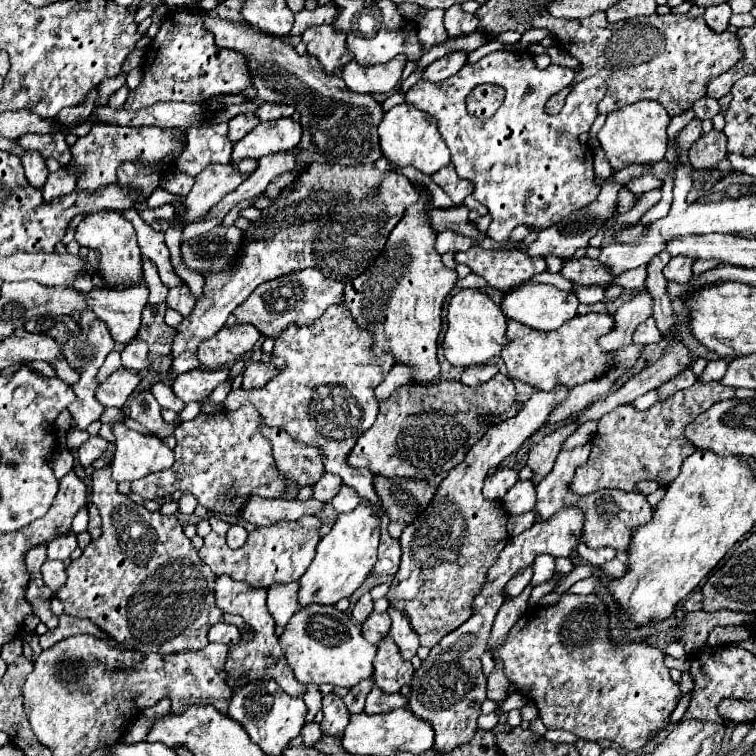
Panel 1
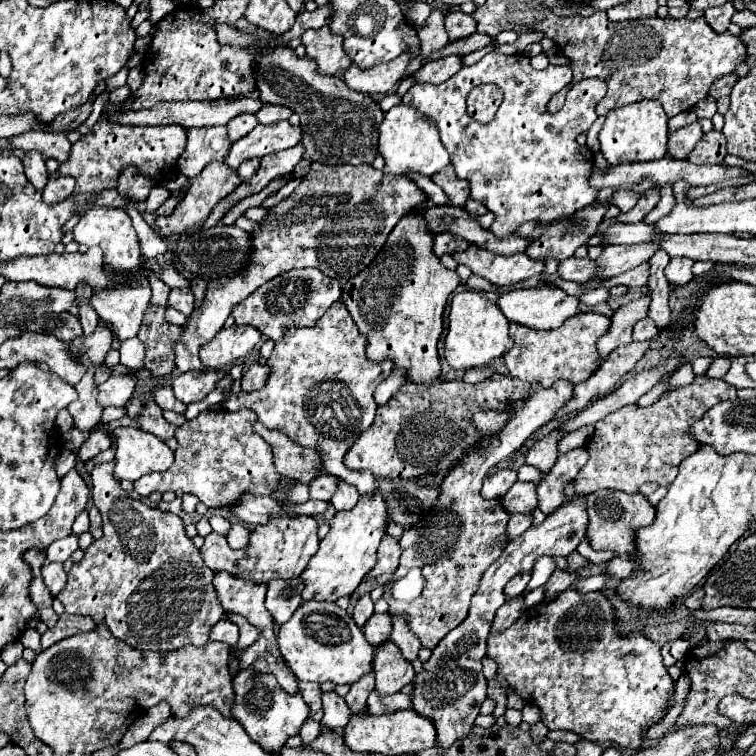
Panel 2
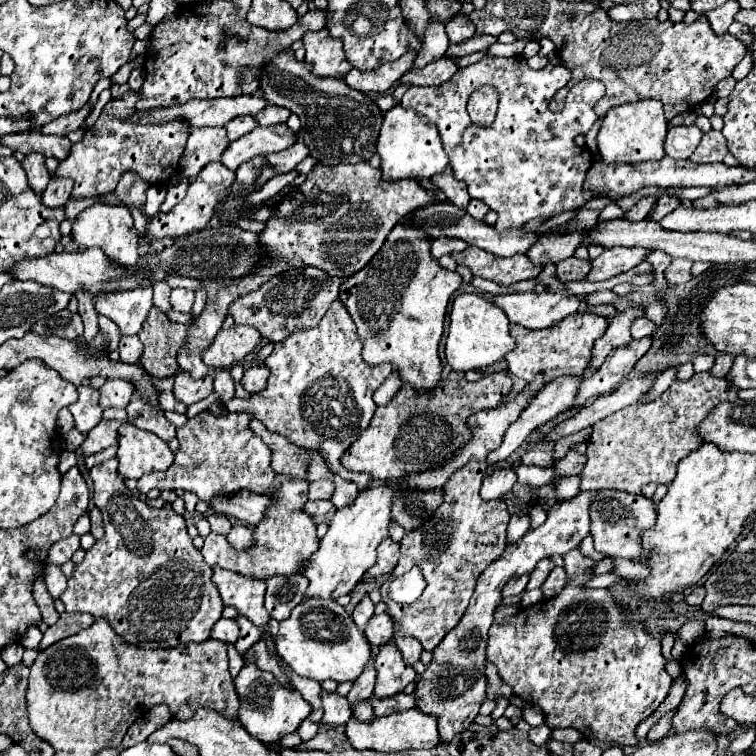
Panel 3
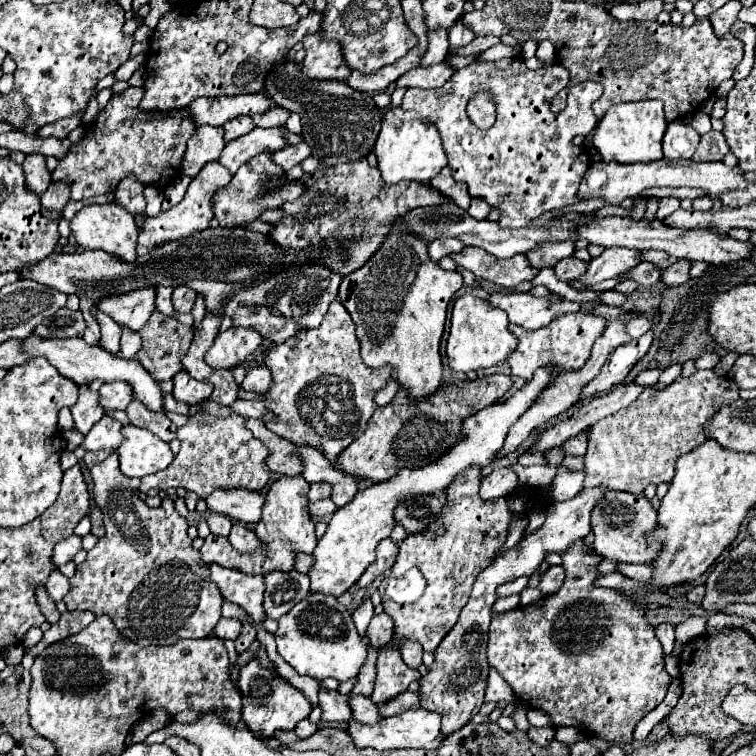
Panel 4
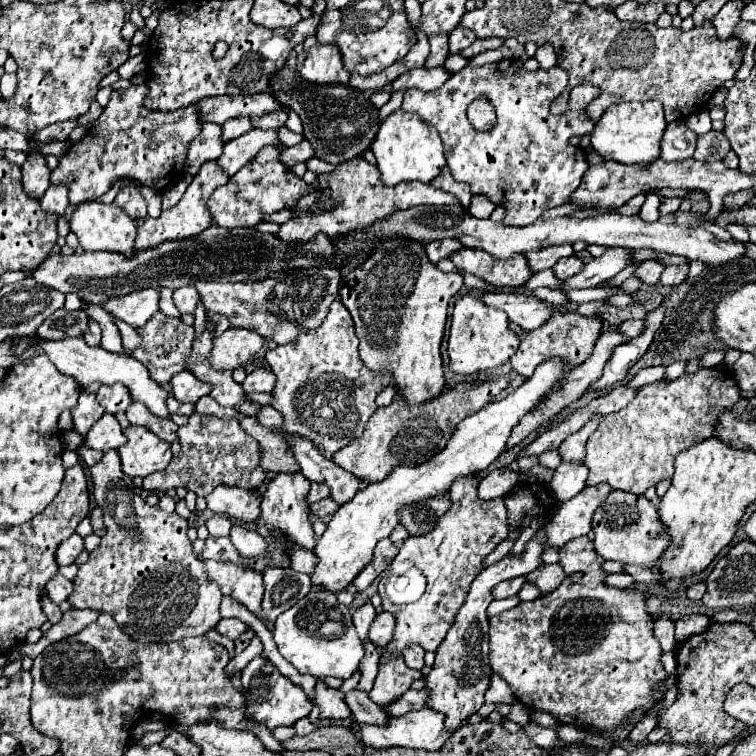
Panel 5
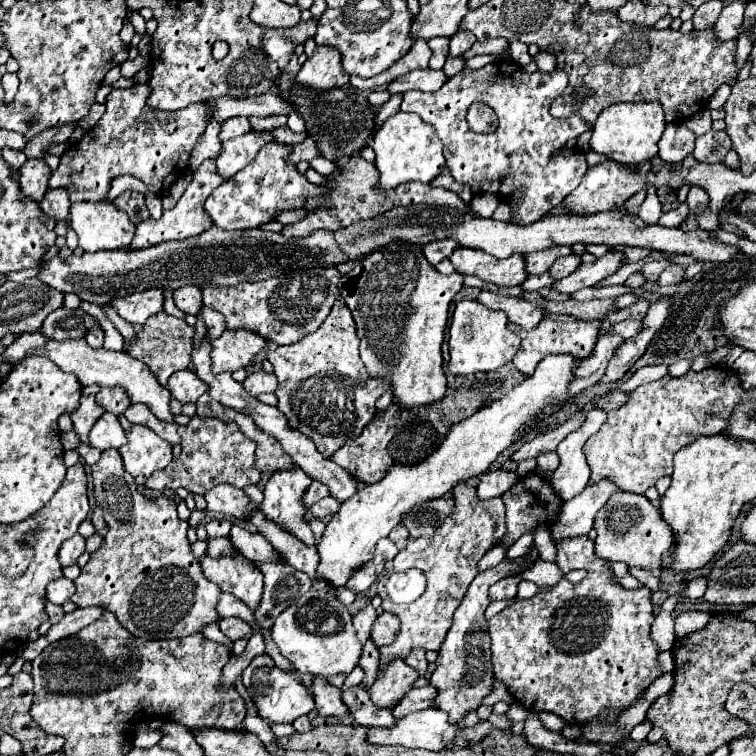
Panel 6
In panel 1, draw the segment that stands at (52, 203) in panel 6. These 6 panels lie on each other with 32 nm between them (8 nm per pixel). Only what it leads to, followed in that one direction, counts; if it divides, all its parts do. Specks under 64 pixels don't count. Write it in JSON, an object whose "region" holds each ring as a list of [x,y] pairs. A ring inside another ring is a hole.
{"region":[[[60,168],[58,172],[52,172],[42,188],[44,200],[54,200],[58,196],[70,194],[76,188],[76,176],[72,176],[72,172],[64,172],[64,168]]]}

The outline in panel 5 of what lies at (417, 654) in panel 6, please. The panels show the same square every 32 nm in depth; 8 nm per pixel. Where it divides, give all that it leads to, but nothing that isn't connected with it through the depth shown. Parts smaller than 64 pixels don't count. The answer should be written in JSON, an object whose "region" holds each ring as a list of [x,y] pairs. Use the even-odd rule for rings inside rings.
{"region":[[[408,646],[402,652],[402,658],[404,658],[406,666],[412,666],[416,670],[422,670],[424,668],[424,650],[420,646]]]}

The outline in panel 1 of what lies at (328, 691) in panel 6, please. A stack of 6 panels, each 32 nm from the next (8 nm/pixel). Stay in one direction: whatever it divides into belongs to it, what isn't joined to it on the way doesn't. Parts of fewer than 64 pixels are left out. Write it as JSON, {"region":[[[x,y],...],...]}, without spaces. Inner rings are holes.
{"region":[[[326,694],[322,704],[324,704],[322,706],[324,718],[320,722],[322,734],[330,734],[330,736],[336,736],[336,738],[342,738],[342,732],[348,726],[348,718],[350,718],[350,712],[348,712],[344,700],[338,698],[336,694]]]}

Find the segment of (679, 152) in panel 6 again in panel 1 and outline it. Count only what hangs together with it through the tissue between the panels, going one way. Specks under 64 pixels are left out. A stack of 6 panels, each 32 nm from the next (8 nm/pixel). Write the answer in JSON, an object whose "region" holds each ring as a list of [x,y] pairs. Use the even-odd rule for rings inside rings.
{"region":[[[694,118],[694,120],[680,132],[676,148],[680,150],[680,146],[682,146],[682,148],[688,150],[700,136],[702,136],[702,120],[700,120],[700,118]]]}

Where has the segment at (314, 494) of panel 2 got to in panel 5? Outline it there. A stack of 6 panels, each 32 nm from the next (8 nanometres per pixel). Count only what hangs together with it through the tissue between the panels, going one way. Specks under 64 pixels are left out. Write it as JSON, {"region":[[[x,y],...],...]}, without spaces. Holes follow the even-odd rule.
{"region":[[[312,482],[312,486],[310,486],[310,494],[308,494],[308,504],[314,504],[314,502],[318,502],[318,500],[322,500],[322,498],[328,498],[330,496],[330,488],[326,486],[326,484],[318,484],[318,482]]]}

